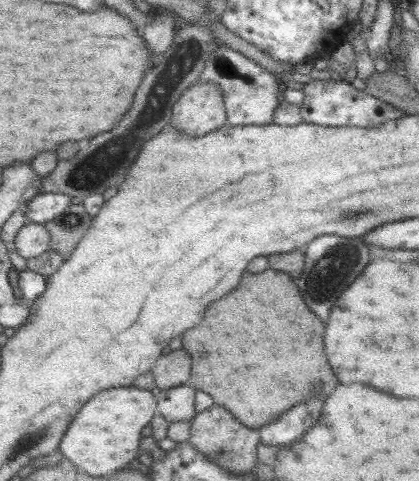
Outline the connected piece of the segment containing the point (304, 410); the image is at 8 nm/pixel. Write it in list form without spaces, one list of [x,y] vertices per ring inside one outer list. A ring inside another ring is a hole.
[[[308,399],[286,409],[268,425],[261,425],[257,429],[260,443],[270,447],[288,447],[294,439],[298,439],[316,423],[320,409],[322,409],[320,399]]]

